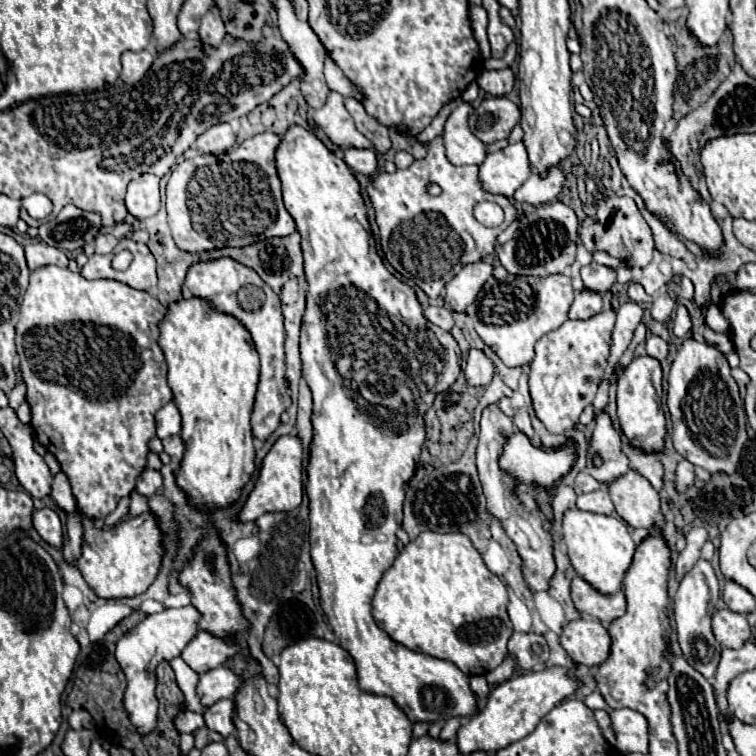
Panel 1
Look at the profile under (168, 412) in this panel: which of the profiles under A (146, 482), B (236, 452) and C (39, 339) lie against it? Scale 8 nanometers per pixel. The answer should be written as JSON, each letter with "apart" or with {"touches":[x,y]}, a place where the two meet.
{"A":"apart","B":{"touches":[180,415]},"C":{"touches":[156,413]}}

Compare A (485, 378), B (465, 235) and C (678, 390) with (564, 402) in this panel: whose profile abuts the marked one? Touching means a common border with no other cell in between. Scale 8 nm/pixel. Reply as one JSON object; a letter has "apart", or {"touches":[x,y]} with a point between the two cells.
{"A":"apart","B":"apart","C":"apart"}

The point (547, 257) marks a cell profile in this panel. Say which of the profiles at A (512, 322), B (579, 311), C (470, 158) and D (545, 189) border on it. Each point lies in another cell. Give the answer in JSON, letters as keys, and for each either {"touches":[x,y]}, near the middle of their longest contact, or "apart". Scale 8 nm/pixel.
{"A":{"touches":[536,275]},"B":"apart","C":"apart","D":{"touches":[544,203]}}

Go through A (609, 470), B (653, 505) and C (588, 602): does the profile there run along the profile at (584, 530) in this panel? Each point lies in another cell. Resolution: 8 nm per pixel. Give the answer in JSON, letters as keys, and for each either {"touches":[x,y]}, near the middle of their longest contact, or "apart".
{"A":"apart","B":{"touches":[624,520]},"C":{"touches":[596,588]}}

